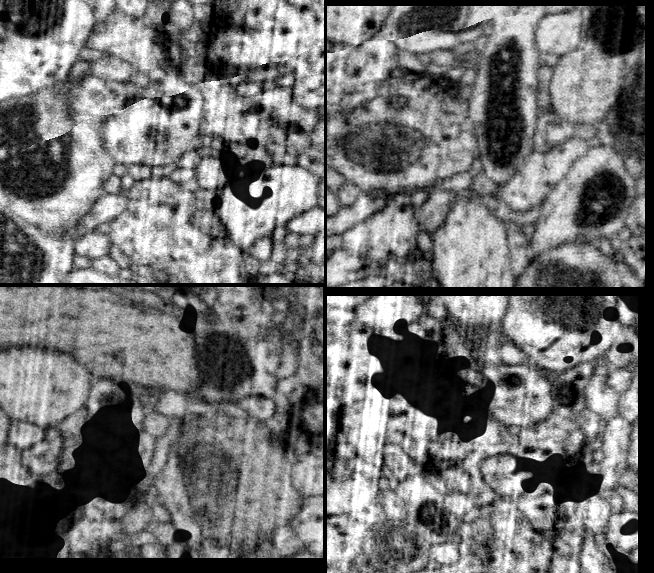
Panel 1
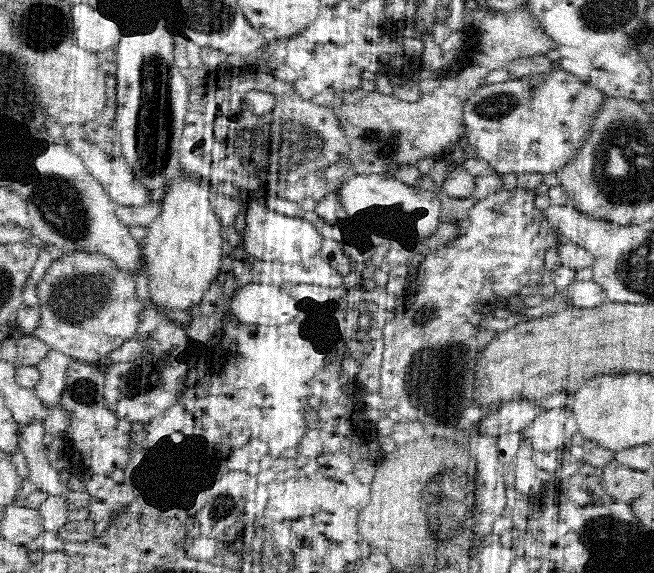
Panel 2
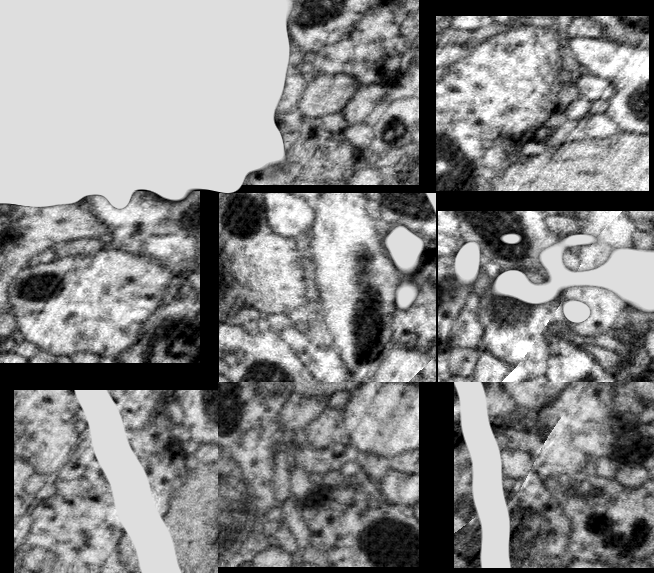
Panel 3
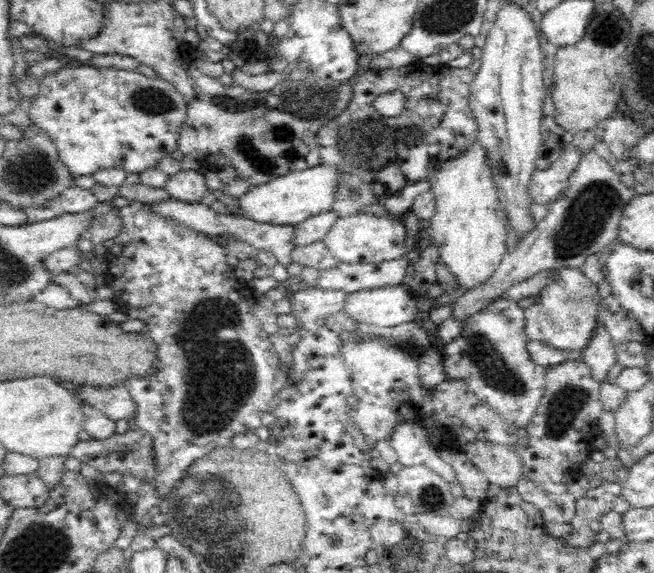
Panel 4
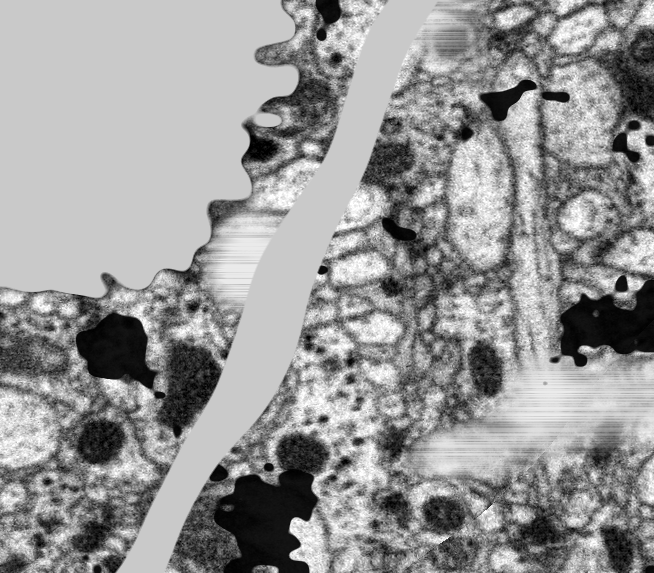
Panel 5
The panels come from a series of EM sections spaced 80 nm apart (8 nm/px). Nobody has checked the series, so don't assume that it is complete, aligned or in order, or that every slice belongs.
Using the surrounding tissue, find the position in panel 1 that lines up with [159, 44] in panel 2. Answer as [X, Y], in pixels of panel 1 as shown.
[499, 45]

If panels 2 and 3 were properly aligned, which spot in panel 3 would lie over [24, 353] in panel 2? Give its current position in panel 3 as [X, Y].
[460, 362]

